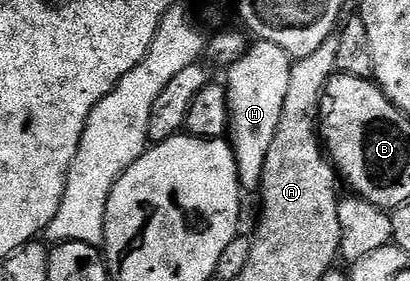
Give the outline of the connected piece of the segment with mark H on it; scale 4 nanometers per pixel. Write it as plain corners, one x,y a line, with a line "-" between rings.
257,41
235,65
228,68
229,129
233,156
237,162
237,180
242,188
260,188
263,161
267,161
267,149
279,129
279,113
283,113
283,97
287,97
287,77
291,57
279,45

